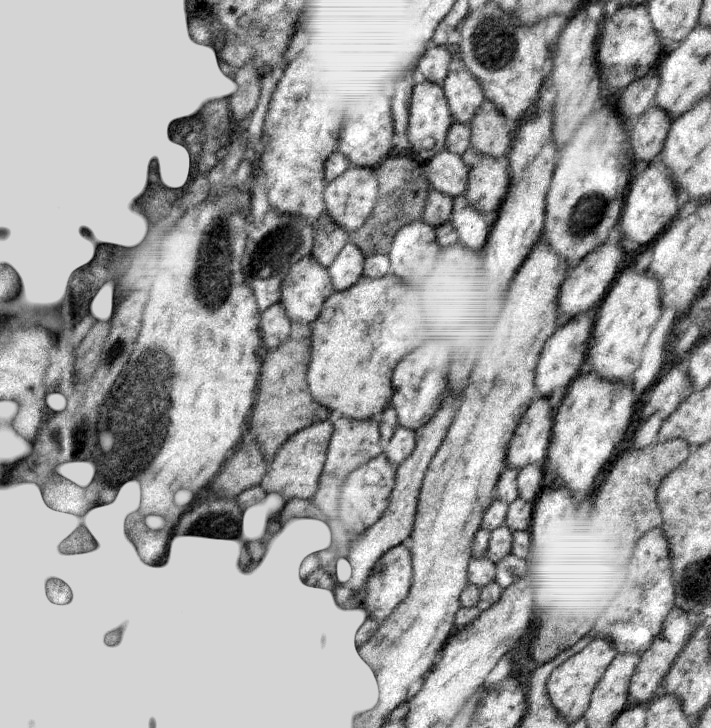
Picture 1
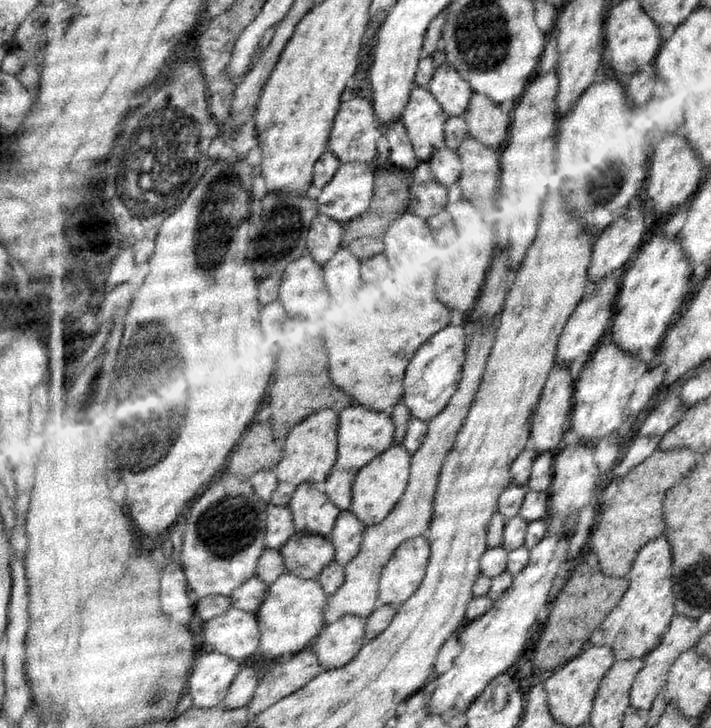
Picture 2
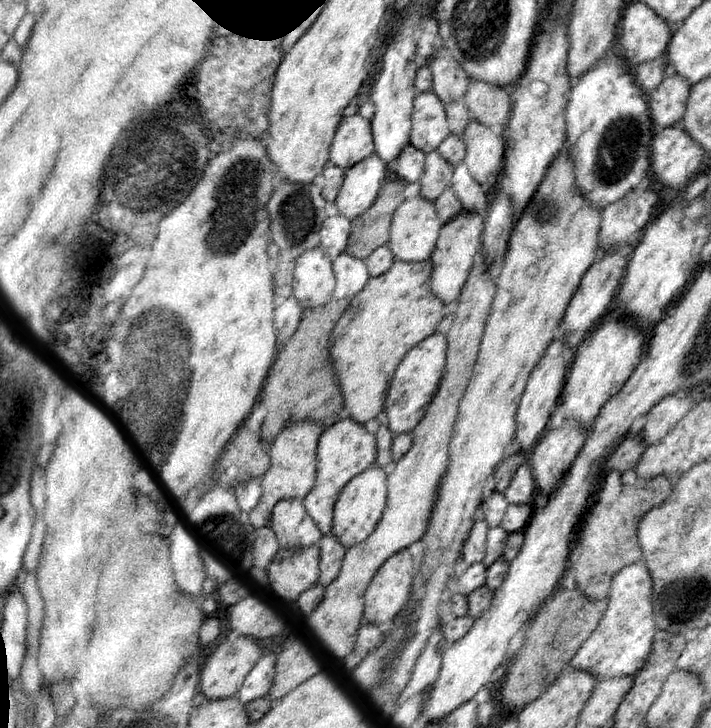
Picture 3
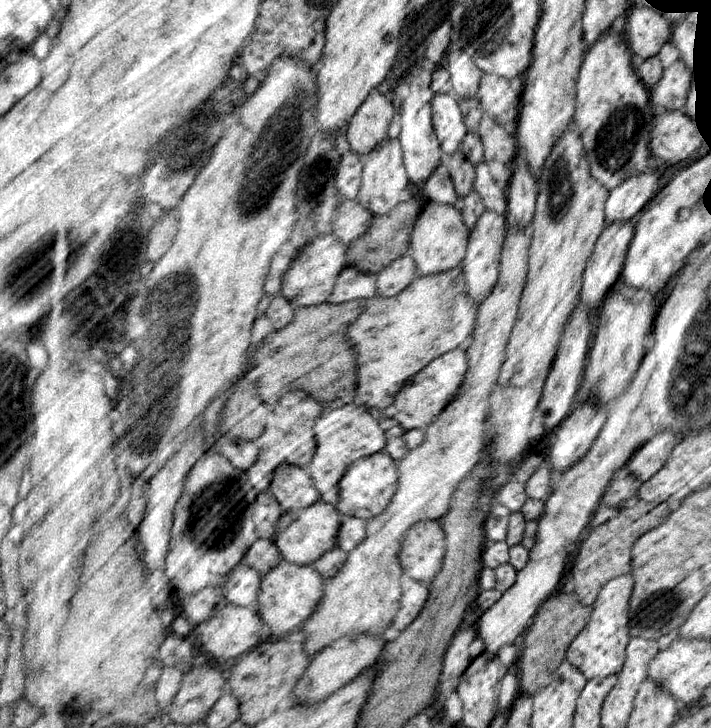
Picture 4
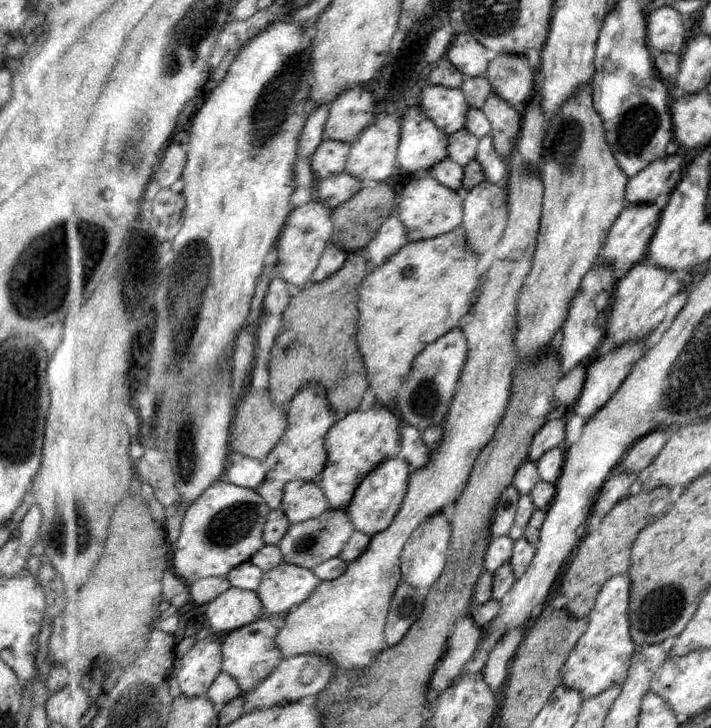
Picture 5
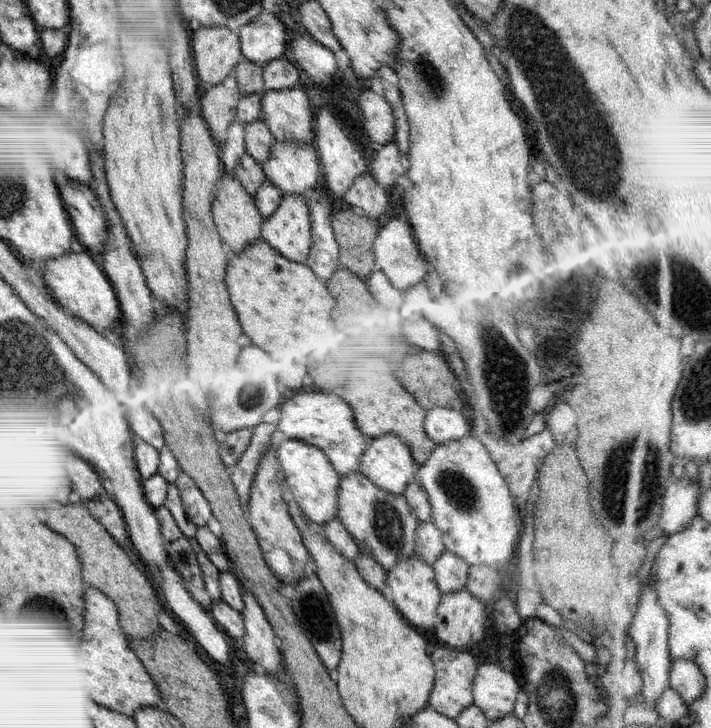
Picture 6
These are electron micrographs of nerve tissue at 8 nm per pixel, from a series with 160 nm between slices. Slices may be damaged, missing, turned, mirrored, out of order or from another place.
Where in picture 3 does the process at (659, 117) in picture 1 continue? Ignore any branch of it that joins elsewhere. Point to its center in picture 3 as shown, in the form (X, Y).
(668, 103)

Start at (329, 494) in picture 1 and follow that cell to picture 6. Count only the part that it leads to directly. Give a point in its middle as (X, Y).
(314, 416)

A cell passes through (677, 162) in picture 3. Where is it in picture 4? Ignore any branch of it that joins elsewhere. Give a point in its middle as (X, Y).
(678, 135)

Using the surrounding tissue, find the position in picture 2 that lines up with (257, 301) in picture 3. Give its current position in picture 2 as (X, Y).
(247, 296)

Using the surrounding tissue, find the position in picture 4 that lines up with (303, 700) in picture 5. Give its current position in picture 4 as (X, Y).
(316, 710)

